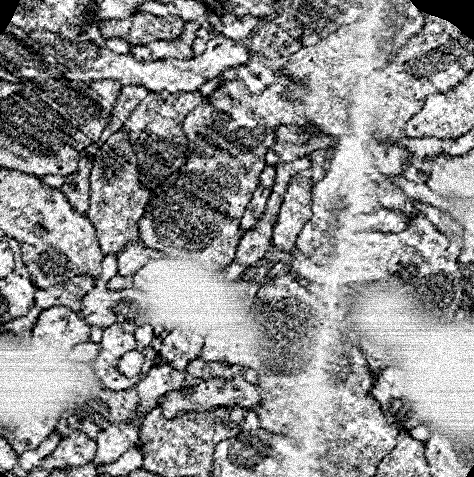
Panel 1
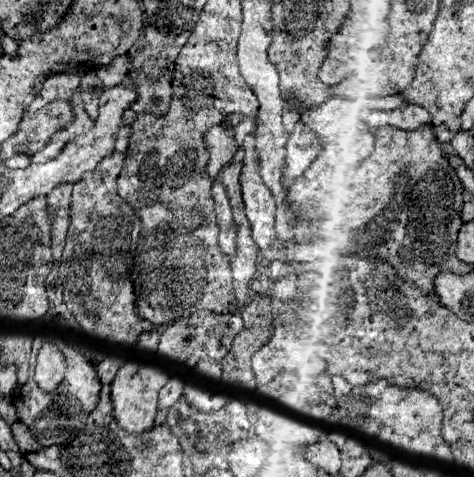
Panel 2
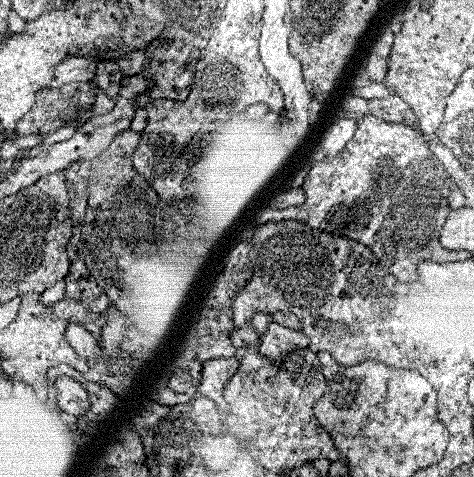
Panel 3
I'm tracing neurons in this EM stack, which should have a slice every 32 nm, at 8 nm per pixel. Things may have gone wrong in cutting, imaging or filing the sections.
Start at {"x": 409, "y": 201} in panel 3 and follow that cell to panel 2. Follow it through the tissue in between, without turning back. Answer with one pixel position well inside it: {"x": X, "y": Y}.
{"x": 403, "y": 205}

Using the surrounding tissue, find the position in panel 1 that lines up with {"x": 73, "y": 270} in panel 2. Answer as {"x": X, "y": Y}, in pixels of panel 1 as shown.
{"x": 111, "y": 156}

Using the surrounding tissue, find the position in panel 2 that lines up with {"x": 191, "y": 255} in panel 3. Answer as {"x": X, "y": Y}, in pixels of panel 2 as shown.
{"x": 163, "y": 278}

